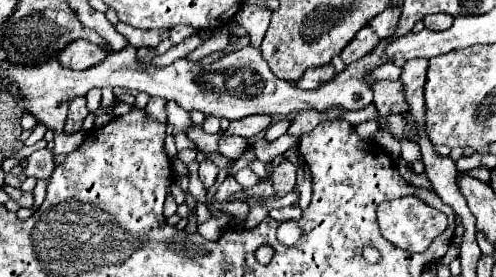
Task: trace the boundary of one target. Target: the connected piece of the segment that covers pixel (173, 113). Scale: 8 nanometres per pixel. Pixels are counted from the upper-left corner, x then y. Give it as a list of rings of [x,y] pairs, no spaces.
[[[167,101],[167,123],[175,129],[185,129],[191,125],[191,119],[189,113],[185,113],[185,109],[181,109],[175,101]]]

